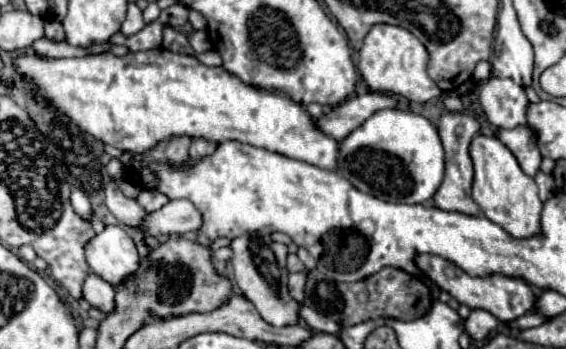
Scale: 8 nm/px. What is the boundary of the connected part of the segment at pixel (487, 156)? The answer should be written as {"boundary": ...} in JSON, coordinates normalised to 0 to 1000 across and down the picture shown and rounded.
{"boundary":[[[841,387],[830,410],[830,450],[837,467],[837,524],[834,524],[834,570],[848,587],[852,610],[905,679],[926,685],[940,679],[954,662],[954,610],[958,576],[951,570],[951,536],[940,507],[926,501],[912,450],[890,410],[876,393]]]}

